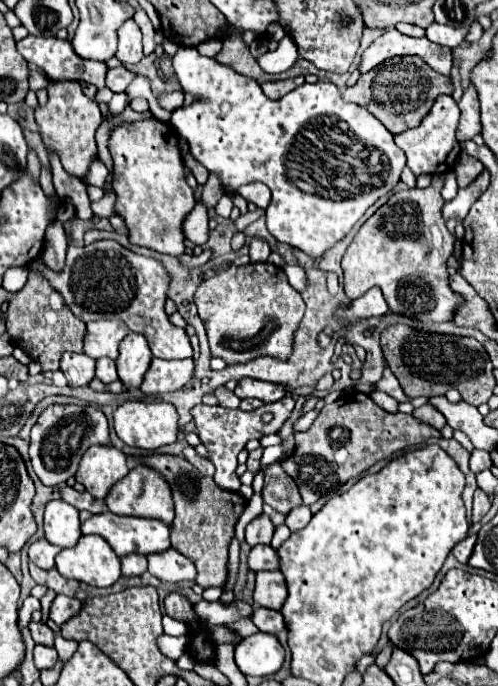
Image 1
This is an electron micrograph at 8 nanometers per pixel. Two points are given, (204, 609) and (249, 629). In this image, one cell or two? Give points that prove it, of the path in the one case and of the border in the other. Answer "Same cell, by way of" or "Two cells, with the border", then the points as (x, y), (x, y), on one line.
Two cells, with the border (228, 626), (231, 625), (231, 623), (238, 621), (239, 619), (245, 617), (250, 618)

